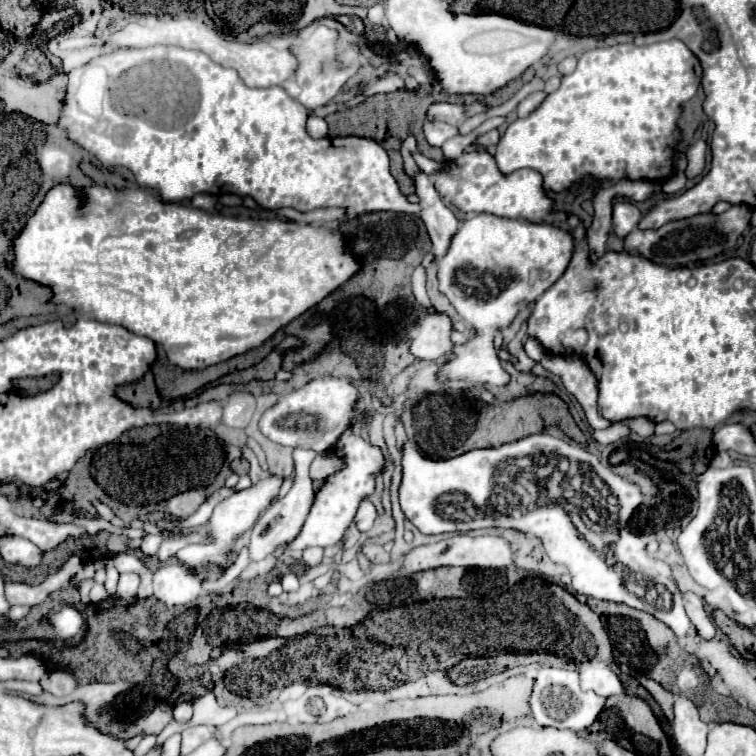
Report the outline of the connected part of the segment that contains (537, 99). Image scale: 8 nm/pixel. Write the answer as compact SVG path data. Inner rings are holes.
M539 91L539 93L531 93L531 95L527 95L519 105L517 105L517 115L519 117L529 117L541 103L543 103L543 99L547 97L547 93L545 91Z

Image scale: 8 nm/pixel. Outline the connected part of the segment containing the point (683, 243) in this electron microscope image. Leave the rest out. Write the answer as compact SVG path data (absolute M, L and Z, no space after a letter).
M733 205L725 213L699 213L695 217L669 221L659 229L635 229L625 237L625 249L631 253L639 253L653 263L667 265L667 267L685 267L695 265L699 261L715 259L719 253L727 253L737 245L737 239L747 229L751 221L751 207L747 205Z

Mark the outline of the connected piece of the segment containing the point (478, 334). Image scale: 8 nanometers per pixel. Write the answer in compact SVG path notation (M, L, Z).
M489 213L467 217L451 237L447 253L437 259L437 279L439 291L449 299L459 317L471 325L473 333L467 343L453 347L451 359L437 371L437 381L459 383L465 401L491 403L491 397L481 395L511 381L493 345L495 333L513 323L519 303L533 303L563 275L573 249L573 237L561 227Z

